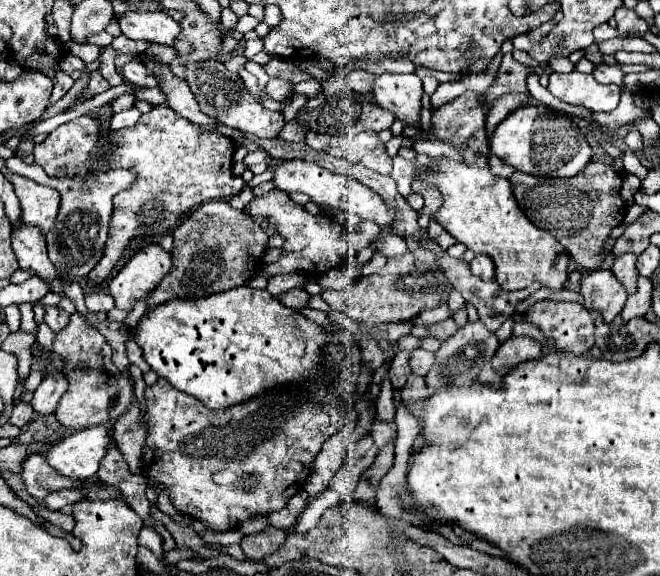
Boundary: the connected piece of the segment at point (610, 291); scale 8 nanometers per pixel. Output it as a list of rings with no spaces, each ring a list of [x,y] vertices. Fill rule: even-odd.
[[[591,270],[581,278],[581,294],[583,304],[589,310],[597,310],[603,314],[603,320],[611,322],[625,306],[627,290],[615,278],[611,270]]]

